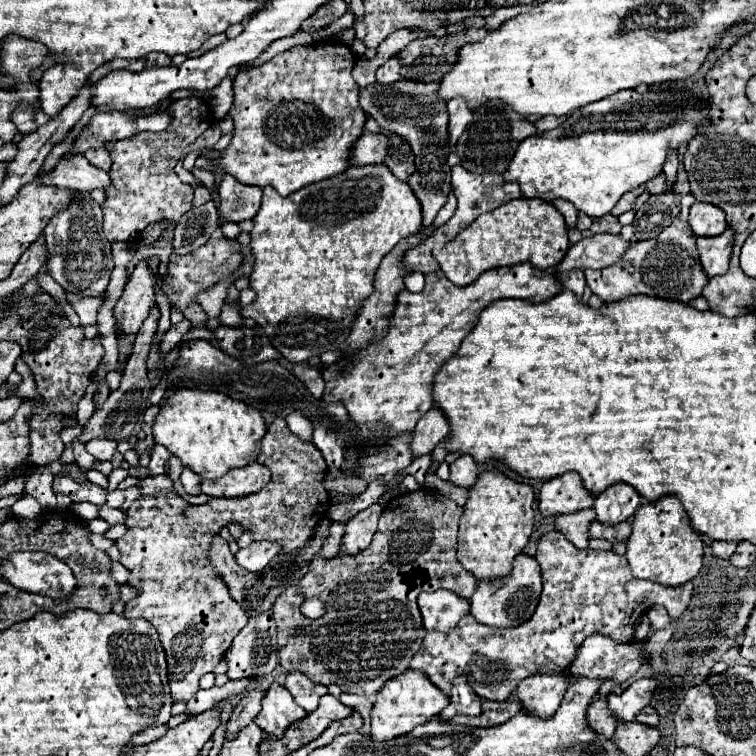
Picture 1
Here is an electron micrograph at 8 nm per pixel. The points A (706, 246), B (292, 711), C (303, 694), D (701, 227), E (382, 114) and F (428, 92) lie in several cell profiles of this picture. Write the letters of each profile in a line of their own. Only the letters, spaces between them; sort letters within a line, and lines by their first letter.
A
B
C
D
E F

